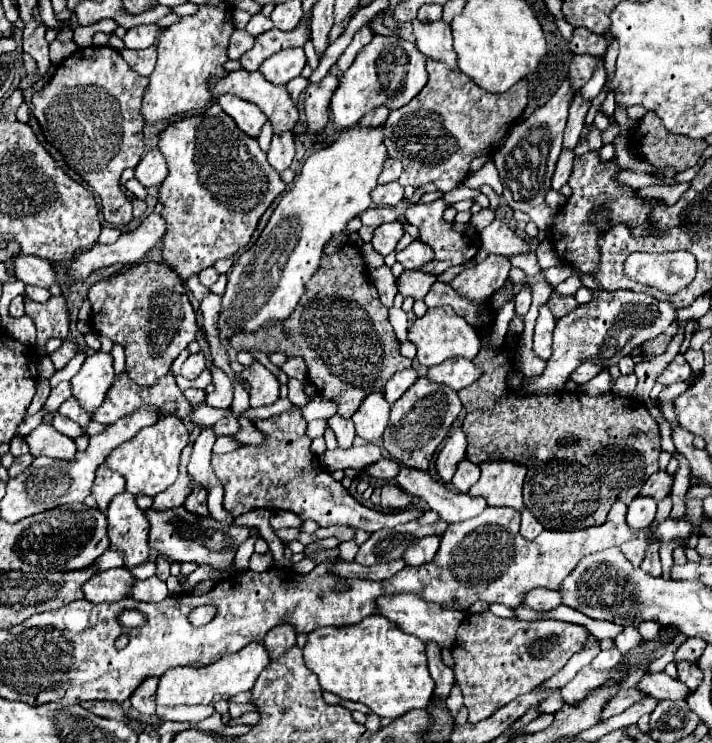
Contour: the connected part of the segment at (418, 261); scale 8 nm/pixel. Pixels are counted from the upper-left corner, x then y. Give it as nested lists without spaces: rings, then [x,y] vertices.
[[[414,240],[410,246],[406,246],[404,250],[396,252],[396,260],[406,268],[406,270],[416,270],[422,264],[432,260],[432,248],[420,240]]]

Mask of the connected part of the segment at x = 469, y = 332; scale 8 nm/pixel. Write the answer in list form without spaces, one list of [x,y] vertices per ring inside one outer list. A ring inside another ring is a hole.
[[[440,306],[440,308],[428,308],[428,312],[422,318],[416,318],[412,328],[408,330],[408,340],[416,344],[418,348],[418,362],[424,366],[436,366],[442,364],[448,358],[462,356],[472,360],[480,352],[480,334],[474,326],[470,326],[462,316],[458,316],[452,306]]]

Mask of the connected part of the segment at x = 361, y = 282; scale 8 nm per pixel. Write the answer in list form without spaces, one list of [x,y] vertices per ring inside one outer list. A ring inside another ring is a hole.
[[[344,244],[334,254],[322,256],[314,278],[308,280],[306,292],[300,298],[296,310],[290,314],[290,318],[286,318],[284,322],[266,322],[256,334],[234,334],[230,338],[230,346],[236,352],[256,348],[264,354],[282,352],[286,356],[304,356],[308,364],[310,382],[322,396],[338,400],[338,414],[344,418],[350,418],[370,392],[384,390],[384,384],[392,374],[412,366],[412,360],[404,358],[398,350],[396,334],[388,322],[388,308],[380,304],[376,288],[364,276],[364,258],[358,252],[358,246],[354,244]]]

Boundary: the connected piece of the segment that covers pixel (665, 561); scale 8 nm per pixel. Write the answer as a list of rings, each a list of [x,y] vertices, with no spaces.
[[[678,542],[664,543],[660,546],[660,560],[662,563],[662,578],[670,578],[670,566],[672,566],[672,552],[680,544]]]

